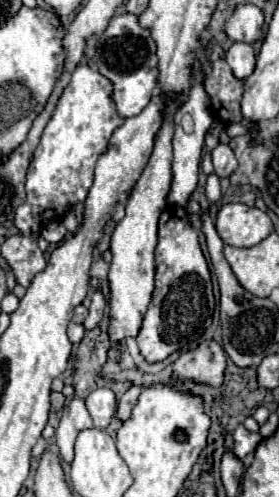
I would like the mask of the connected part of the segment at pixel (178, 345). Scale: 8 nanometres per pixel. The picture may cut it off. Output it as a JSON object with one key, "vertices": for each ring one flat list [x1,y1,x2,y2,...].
{"vertices":[[169,204,161,216,159,216,159,244,155,250,155,262,157,262,157,272,155,272,155,292,153,300,149,304,149,310,143,316,139,334,135,336,135,342,139,346,139,352,147,362,161,362,173,352,181,350,189,342,195,342,203,336,203,332,211,326,213,312,215,312,215,298,213,298,213,286,211,286,211,274,207,260,201,252,197,230,189,222,189,214,185,212,183,206]]}

